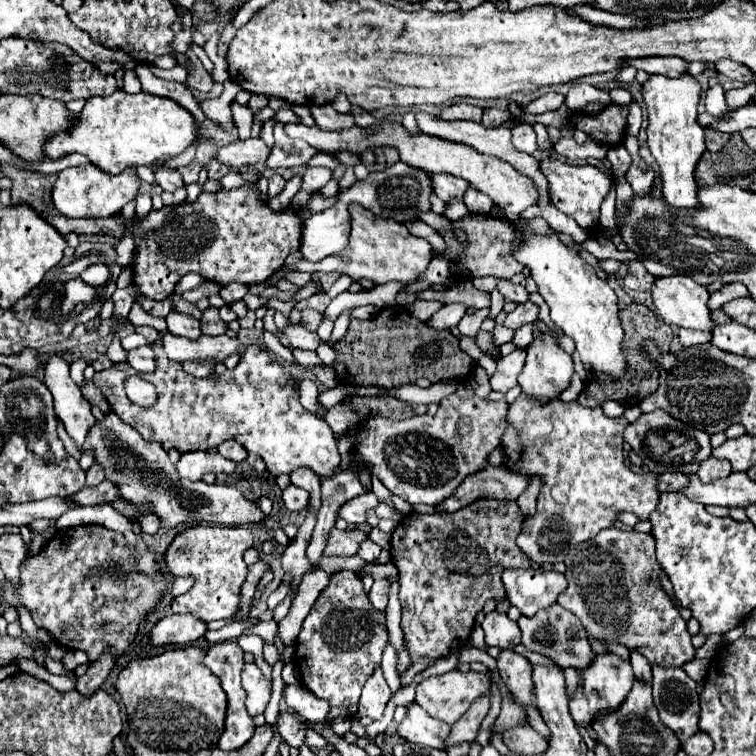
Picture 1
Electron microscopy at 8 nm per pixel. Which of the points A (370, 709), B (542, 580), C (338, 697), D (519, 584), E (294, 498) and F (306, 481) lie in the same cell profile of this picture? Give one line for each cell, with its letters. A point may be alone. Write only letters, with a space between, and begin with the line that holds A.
A
B D
C
E
F

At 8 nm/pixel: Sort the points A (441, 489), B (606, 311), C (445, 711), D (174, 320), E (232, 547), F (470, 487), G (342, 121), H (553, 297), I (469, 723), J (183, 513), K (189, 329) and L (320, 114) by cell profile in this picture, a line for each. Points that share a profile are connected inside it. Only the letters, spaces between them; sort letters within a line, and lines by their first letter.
A
B H
C
D K
E
F
G L
I
J

